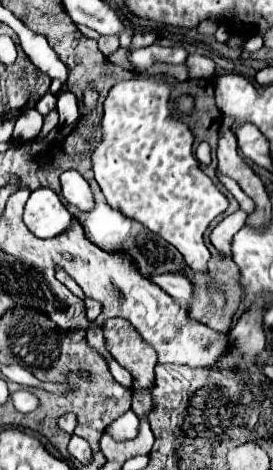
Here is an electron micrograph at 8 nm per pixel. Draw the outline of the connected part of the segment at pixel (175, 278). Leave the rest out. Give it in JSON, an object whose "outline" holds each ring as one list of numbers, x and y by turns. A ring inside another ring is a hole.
{"outline":[[183,270,153,276,149,280,155,282,157,286,161,286,173,298,177,298,177,302,189,302,193,296,193,284,184,275]]}

